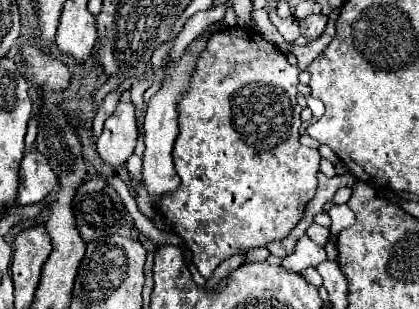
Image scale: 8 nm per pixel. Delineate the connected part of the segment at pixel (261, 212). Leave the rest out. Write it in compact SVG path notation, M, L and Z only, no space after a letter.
M233 26L233 28L223 28L223 30L215 32L211 36L211 40L207 42L207 48L199 56L195 74L191 78L191 86L189 86L187 94L183 96L183 100L179 102L179 136L175 140L173 160L175 160L175 170L177 170L177 174L181 178L181 184L179 184L179 188L175 192L167 192L167 196L161 196L155 202L155 208L171 224L173 232L185 242L185 246L193 252L193 264L197 266L199 274L205 280L209 280L213 276L213 270L223 260L231 258L233 254L245 254L247 250L257 248L257 246L265 248L269 242L283 240L285 236L289 236L289 232L303 218L305 206L309 204L309 200L317 192L317 172L319 172L321 154L315 148L307 148L307 146L299 144L301 106L297 104L297 84L299 84L297 76L299 76L299 68L291 66L287 62L285 54L275 44L267 42L265 38L259 38L259 32L255 32L253 28L245 28L245 26Z

